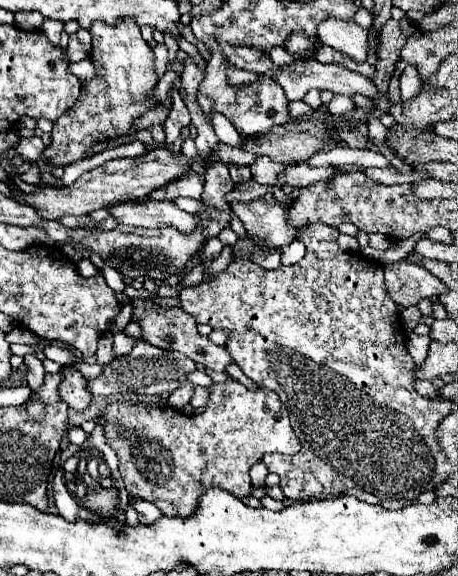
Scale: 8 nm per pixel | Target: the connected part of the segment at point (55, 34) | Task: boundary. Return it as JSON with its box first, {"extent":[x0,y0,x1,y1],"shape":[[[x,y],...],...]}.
{"extent":[40,18,64,46],"shape":[[[46,18],[40,30],[42,30],[42,32],[48,36],[48,40],[52,40],[56,46],[60,46],[60,34],[62,34],[62,30],[64,30],[64,22]]]}

